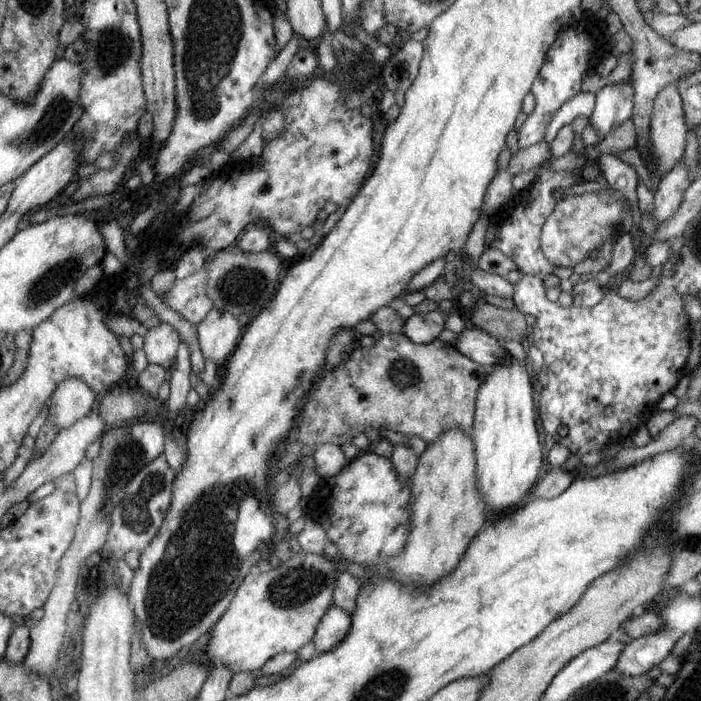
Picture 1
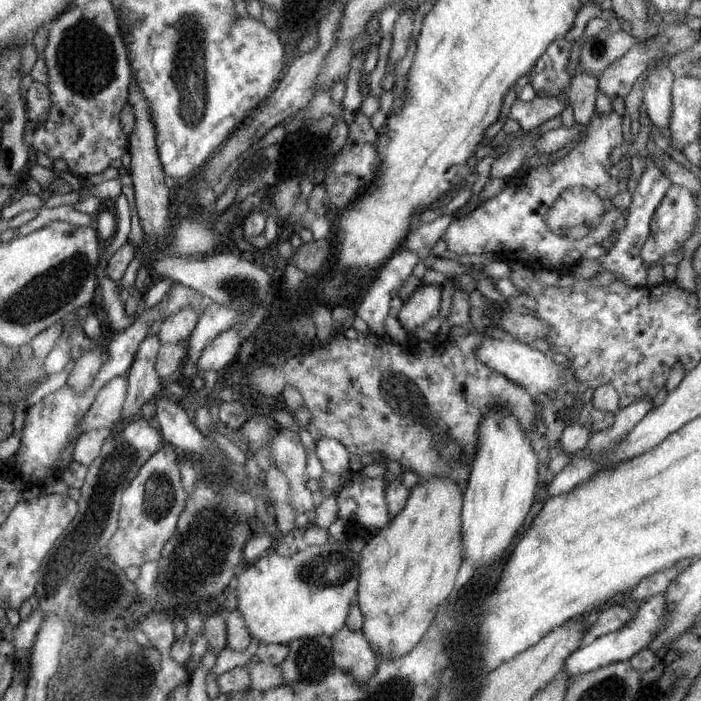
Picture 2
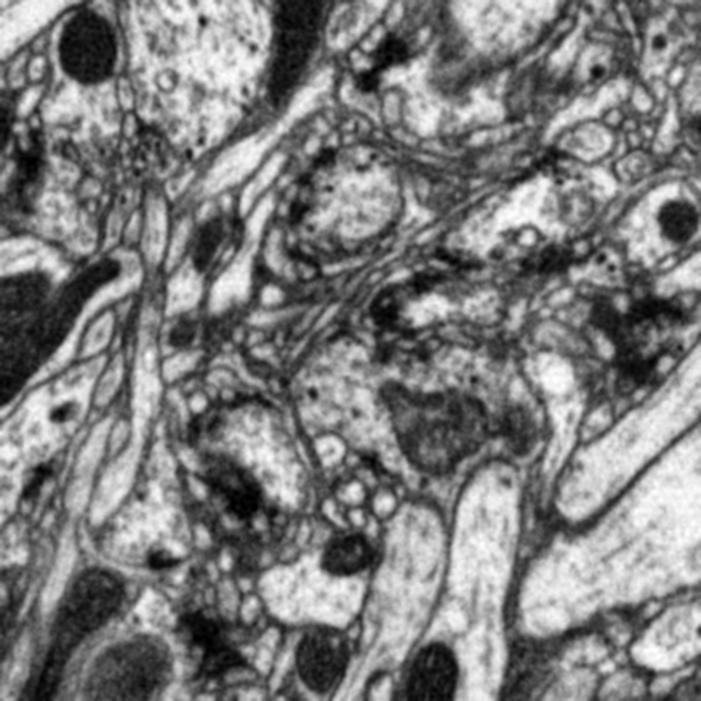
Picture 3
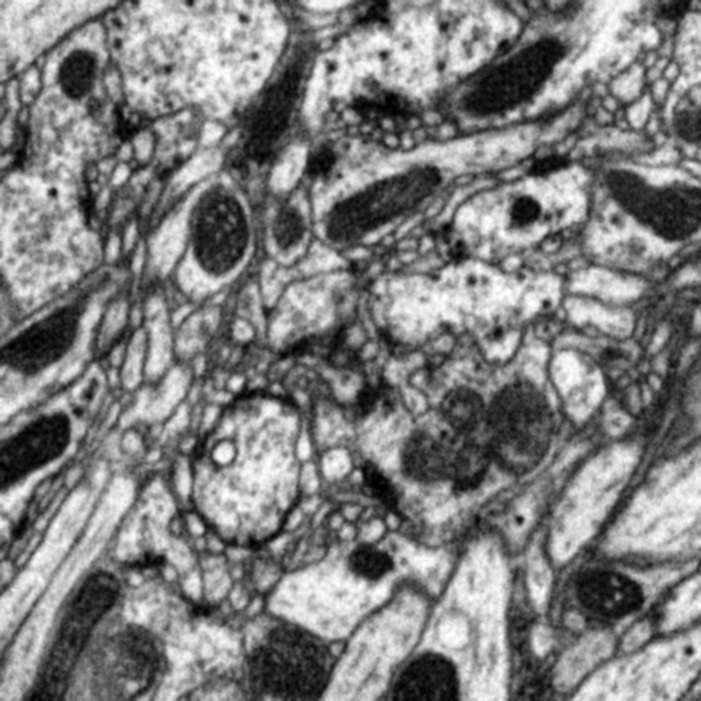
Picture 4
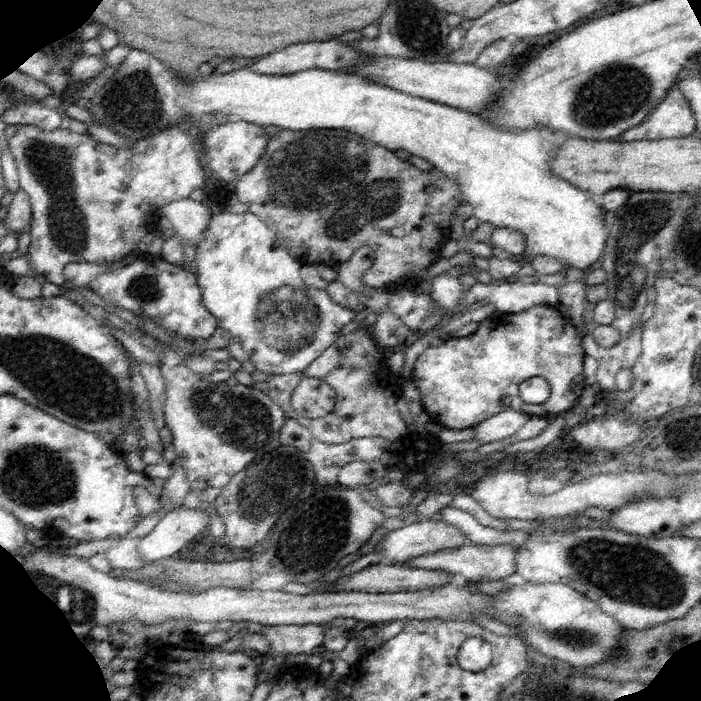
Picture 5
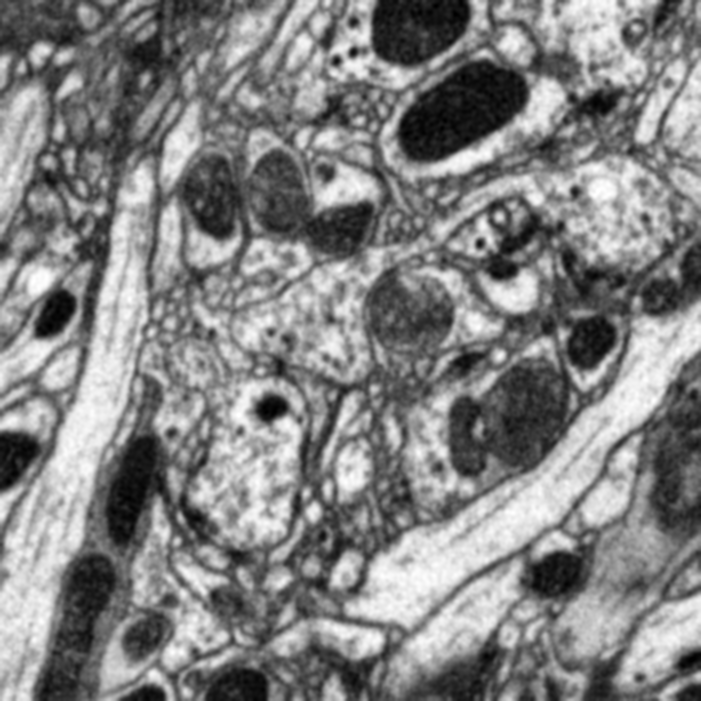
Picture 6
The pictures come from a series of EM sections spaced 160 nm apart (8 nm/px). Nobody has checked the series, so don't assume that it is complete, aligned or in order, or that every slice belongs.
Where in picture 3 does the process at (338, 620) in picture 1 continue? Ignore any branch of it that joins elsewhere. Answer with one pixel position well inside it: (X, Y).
(379, 700)

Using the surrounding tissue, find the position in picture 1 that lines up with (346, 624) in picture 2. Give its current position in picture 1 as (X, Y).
(336, 628)

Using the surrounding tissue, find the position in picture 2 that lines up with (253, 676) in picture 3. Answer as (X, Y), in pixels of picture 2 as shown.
(244, 672)

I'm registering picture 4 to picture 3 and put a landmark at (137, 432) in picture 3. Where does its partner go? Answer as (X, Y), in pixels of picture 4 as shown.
(146, 437)

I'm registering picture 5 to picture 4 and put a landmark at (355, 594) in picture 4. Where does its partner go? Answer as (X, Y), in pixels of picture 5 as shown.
(552, 214)

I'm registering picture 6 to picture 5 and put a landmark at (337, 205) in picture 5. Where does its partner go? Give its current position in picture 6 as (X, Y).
(480, 419)

